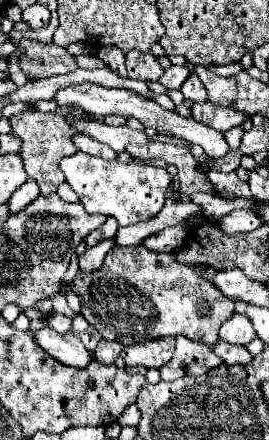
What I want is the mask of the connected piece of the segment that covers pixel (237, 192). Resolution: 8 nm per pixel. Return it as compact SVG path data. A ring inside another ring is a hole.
M212 170L208 174L210 182L214 184L214 190L220 198L224 200L236 200L236 198L252 198L250 194L250 188L248 188L248 182L242 182L236 172L230 172L230 174L224 174L224 172L218 172L218 170Z

